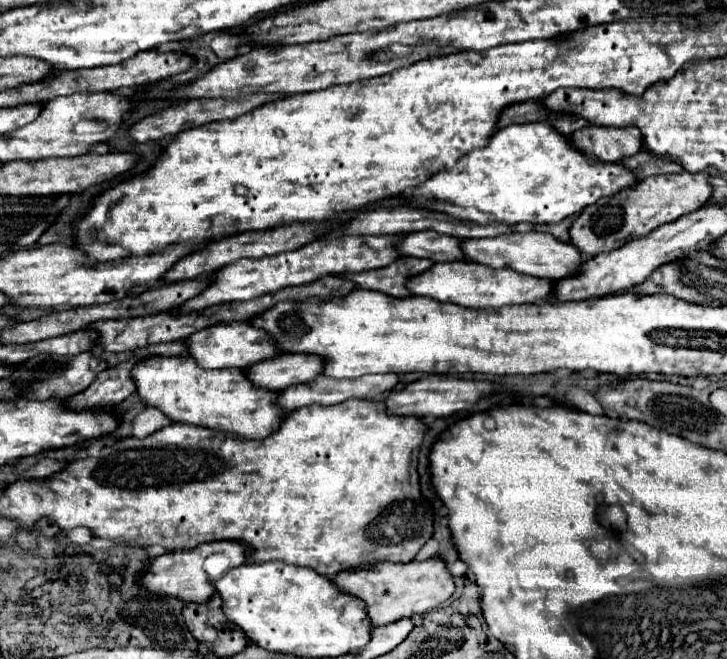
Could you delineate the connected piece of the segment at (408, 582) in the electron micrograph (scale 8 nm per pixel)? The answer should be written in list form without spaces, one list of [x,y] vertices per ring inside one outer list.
[[[429,558],[423,562],[407,562],[407,564],[391,564],[381,562],[371,568],[357,568],[339,572],[333,578],[333,584],[339,586],[343,594],[351,594],[365,602],[367,616],[373,626],[387,626],[397,622],[399,618],[411,618],[415,614],[425,614],[445,602],[455,586],[451,574],[445,568],[445,562],[439,558]]]

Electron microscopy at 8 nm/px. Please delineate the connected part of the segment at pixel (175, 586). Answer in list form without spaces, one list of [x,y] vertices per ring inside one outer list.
[[[211,542],[211,544],[197,546],[195,550],[169,552],[169,554],[153,558],[147,564],[147,570],[143,572],[143,588],[151,590],[151,592],[169,594],[173,598],[179,598],[183,604],[187,604],[187,602],[205,602],[215,592],[215,588],[211,584],[211,578],[203,568],[207,556],[211,556],[211,554],[225,554],[229,558],[229,564],[233,564],[233,566],[241,566],[241,564],[247,562],[245,546],[241,542]]]

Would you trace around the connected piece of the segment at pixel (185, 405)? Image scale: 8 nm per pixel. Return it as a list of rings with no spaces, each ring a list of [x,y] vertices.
[[[149,356],[141,362],[137,362],[131,370],[131,378],[137,386],[139,398],[157,410],[161,410],[169,420],[179,424],[193,424],[209,430],[219,430],[223,434],[231,434],[243,440],[261,440],[267,438],[273,430],[279,428],[279,422],[283,418],[283,410],[275,406],[277,392],[263,390],[253,386],[243,370],[239,368],[225,368],[225,370],[203,370],[191,358],[187,356]]]

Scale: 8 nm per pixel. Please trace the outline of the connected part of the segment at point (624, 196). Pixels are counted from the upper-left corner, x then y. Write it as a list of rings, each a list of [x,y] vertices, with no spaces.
[[[663,174],[637,182],[635,188],[621,190],[613,196],[601,198],[587,206],[569,228],[569,244],[575,246],[583,258],[597,256],[601,252],[613,252],[619,246],[651,234],[655,228],[675,222],[679,216],[699,210],[711,196],[707,174]]]

